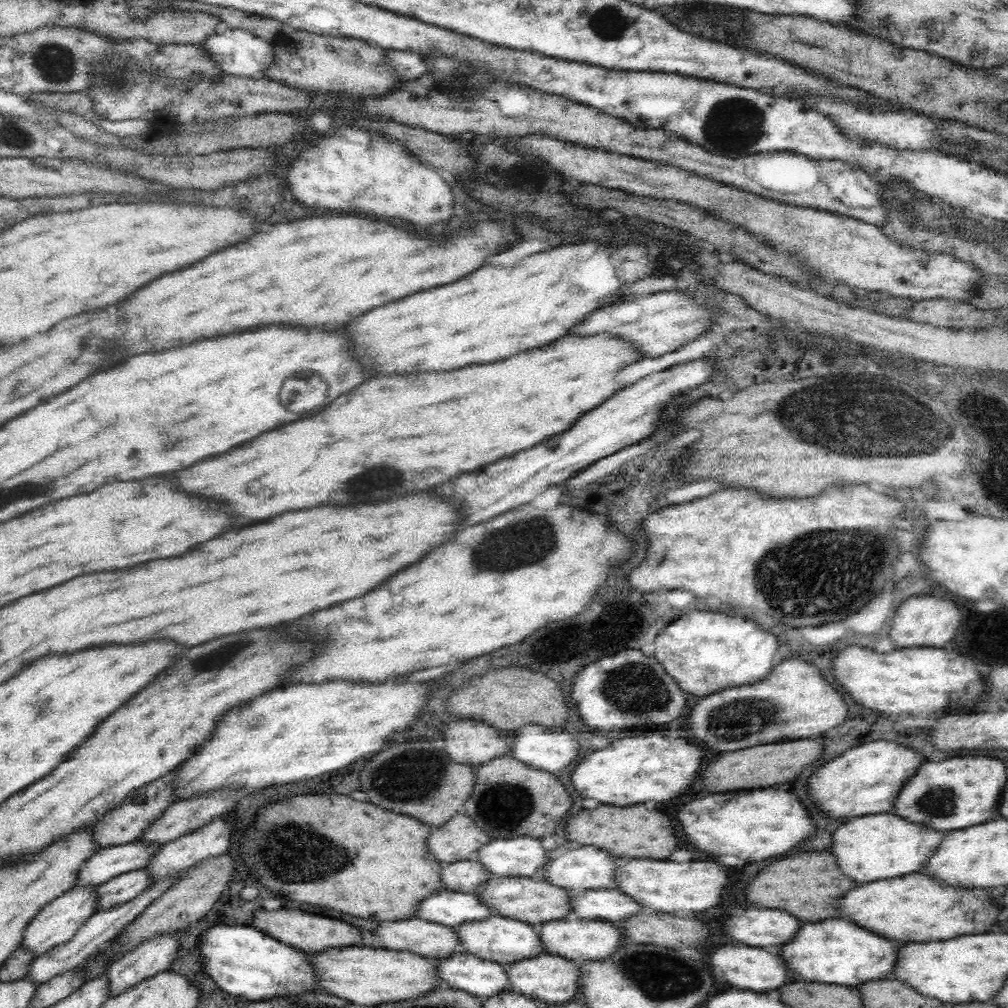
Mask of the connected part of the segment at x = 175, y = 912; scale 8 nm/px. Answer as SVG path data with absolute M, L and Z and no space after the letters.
M224 854L216 856L216 858L202 860L200 864L192 866L188 876L170 885L158 898L152 900L138 916L127 922L126 926L123 926L122 930L102 948L96 953L92 953L85 961L75 967L75 972L79 972L79 976L81 976L81 982L90 982L90 980L105 976L105 972L114 962L124 958L128 952L136 950L142 942L156 938L156 936L166 936L170 932L177 932L186 928L188 924L196 922L198 918L202 918L222 892L230 879L231 872L232 860Z

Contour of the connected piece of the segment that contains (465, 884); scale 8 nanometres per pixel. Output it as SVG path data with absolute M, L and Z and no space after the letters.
M474 854L468 859L451 862L439 870L439 881L447 891L458 891L462 894L474 894L473 890L483 880L493 876L486 872Z

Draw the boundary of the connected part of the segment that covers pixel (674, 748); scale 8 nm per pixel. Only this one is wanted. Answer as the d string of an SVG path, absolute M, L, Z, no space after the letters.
M636 736L636 738L620 738L612 740L606 748L594 750L586 754L568 776L570 786L582 796L590 800L598 800L600 804L612 806L630 806L646 800L664 802L680 794L686 786L690 786L692 776L700 766L700 750L692 744L684 744L678 738L662 738L662 736Z

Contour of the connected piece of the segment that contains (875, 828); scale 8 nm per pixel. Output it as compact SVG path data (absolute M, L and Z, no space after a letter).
M889 813L872 814L849 819L832 834L832 856L838 870L856 884L898 878L918 873L926 859L938 848L946 832L910 824Z

